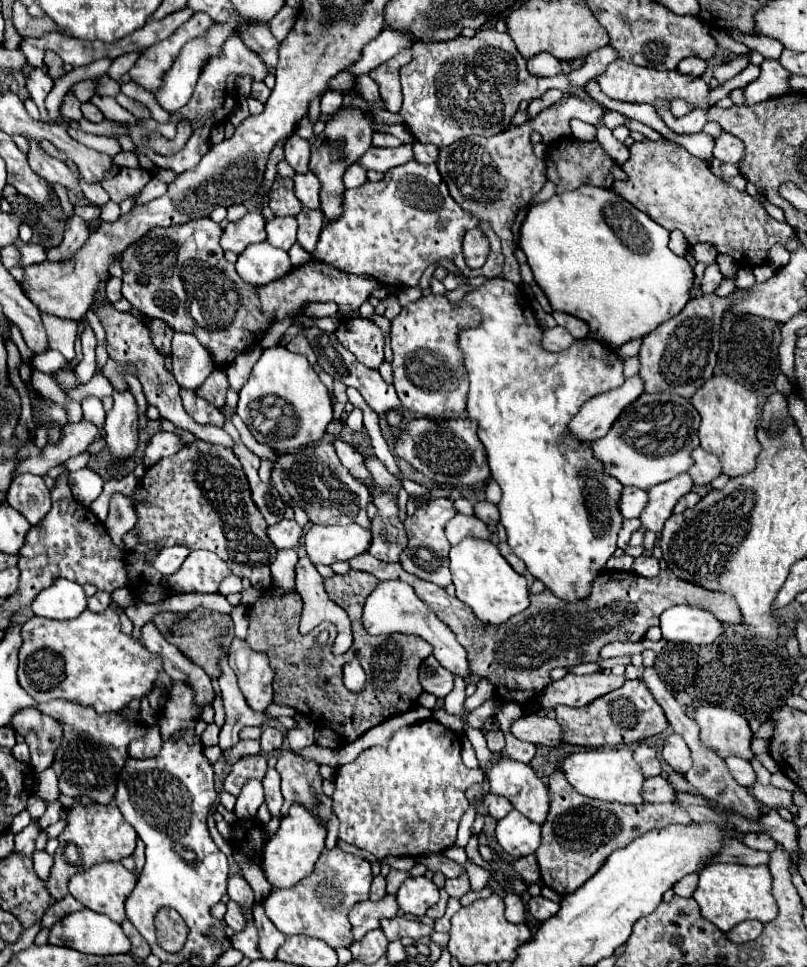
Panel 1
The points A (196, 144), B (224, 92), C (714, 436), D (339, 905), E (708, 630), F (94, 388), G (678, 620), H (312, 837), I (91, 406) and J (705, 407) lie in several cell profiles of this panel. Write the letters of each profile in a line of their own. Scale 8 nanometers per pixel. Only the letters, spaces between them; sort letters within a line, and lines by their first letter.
A B
C J
D
E G
F
H
I

